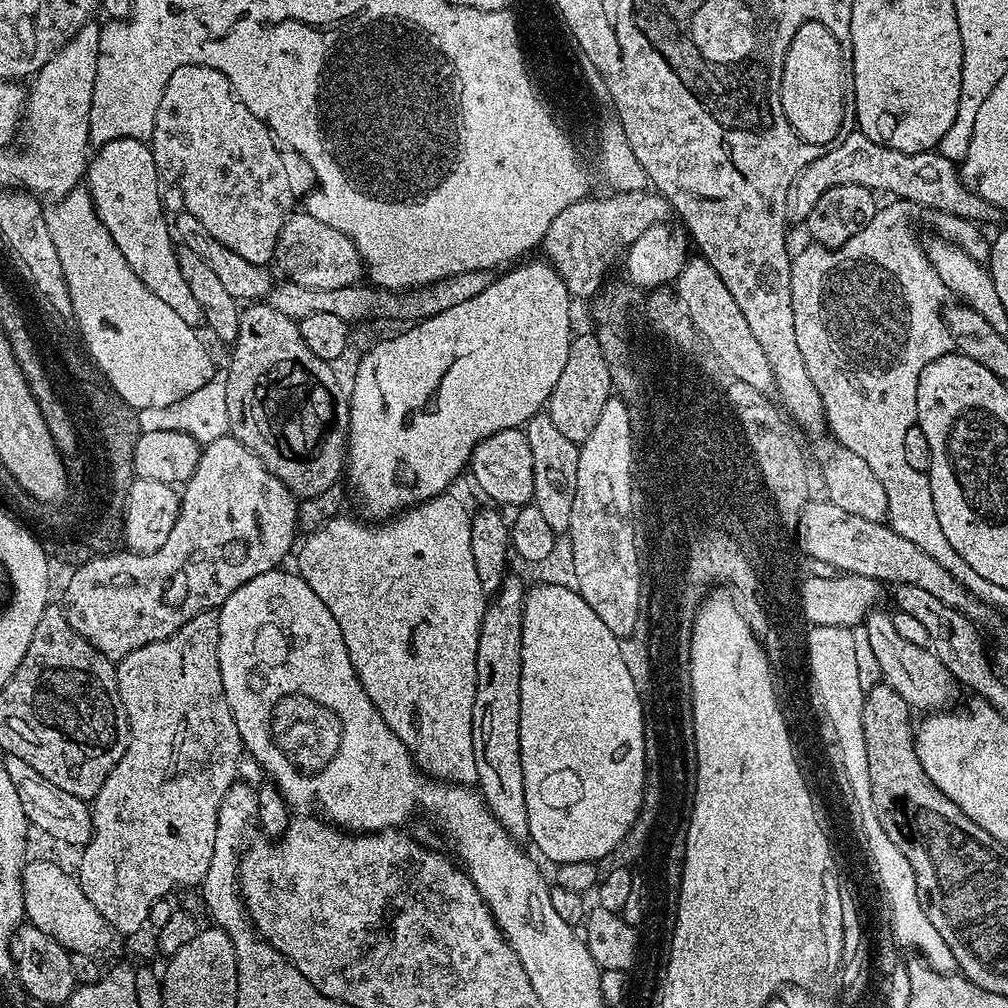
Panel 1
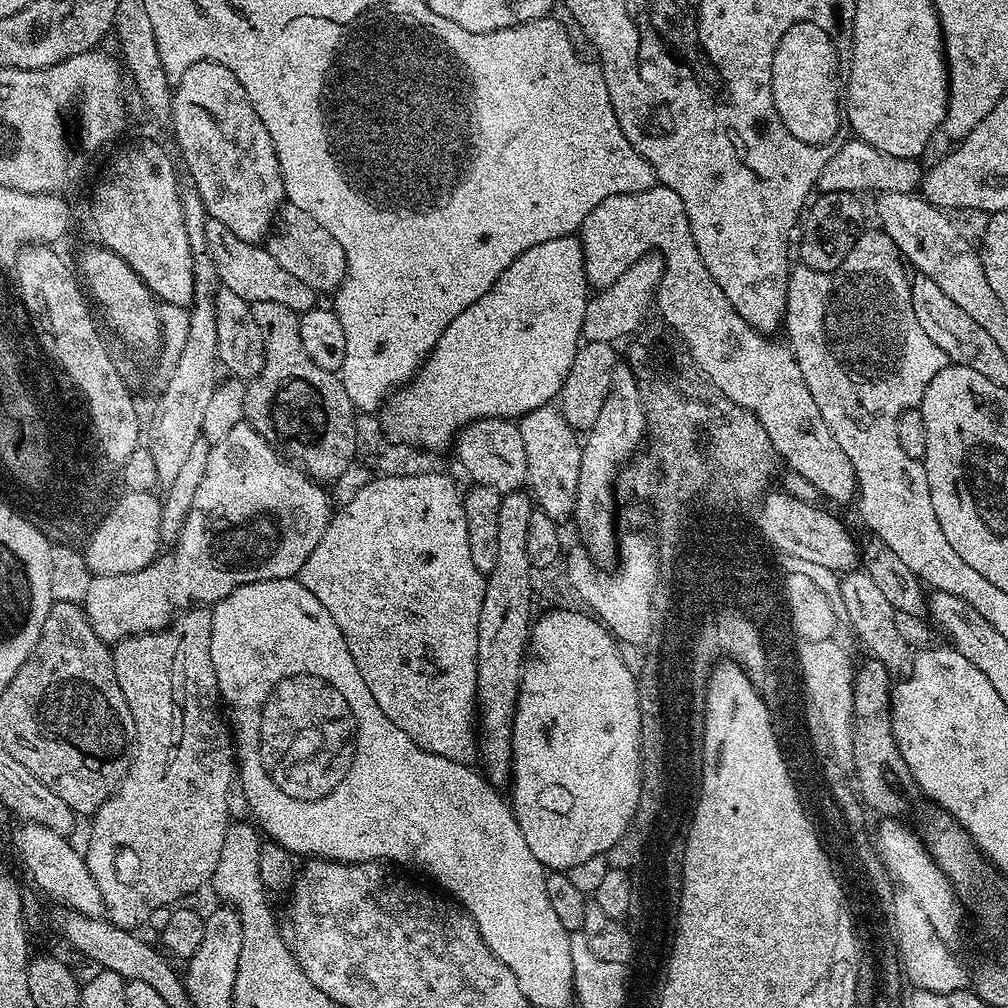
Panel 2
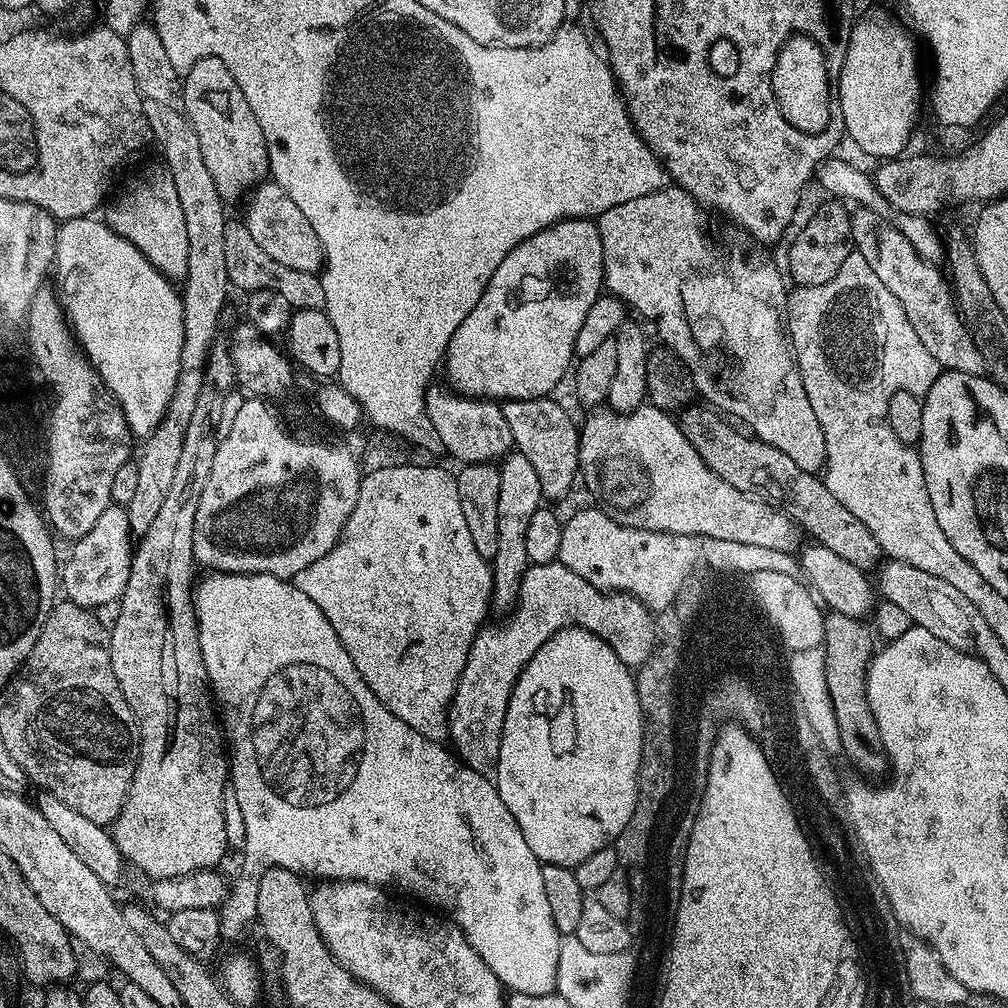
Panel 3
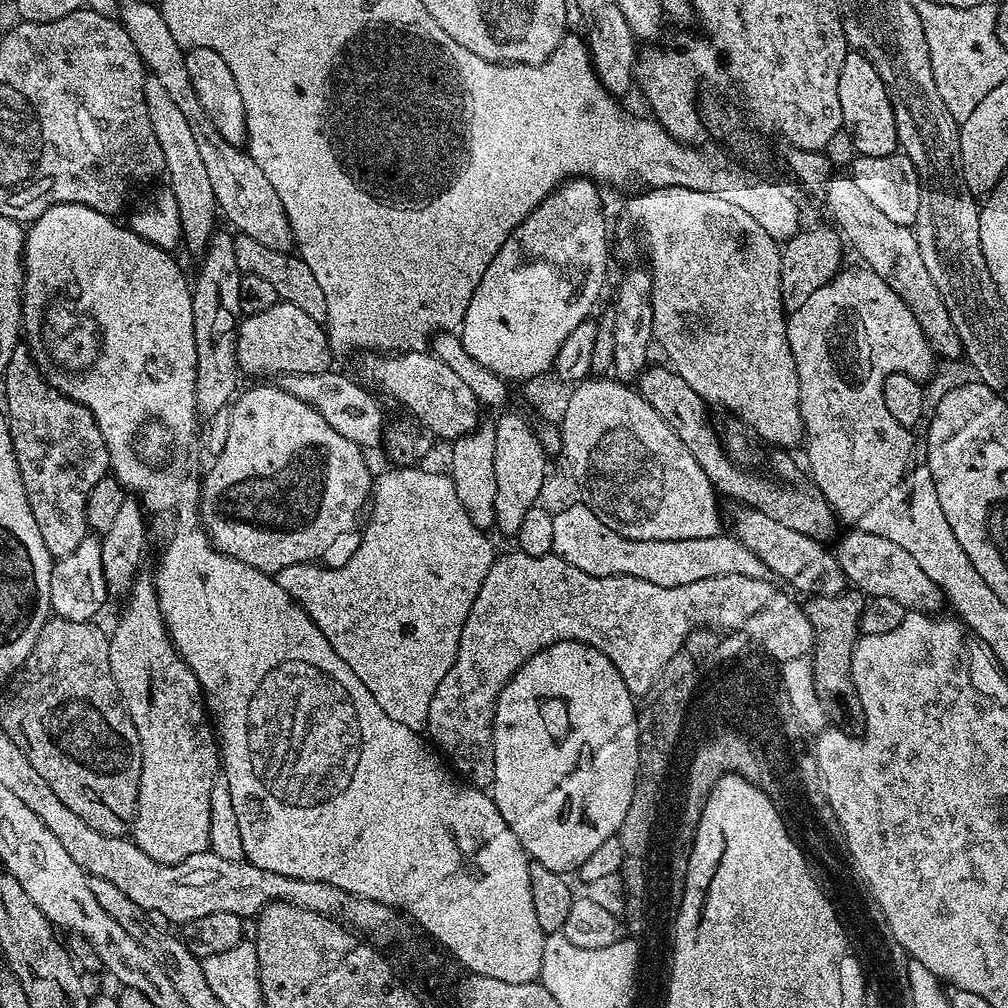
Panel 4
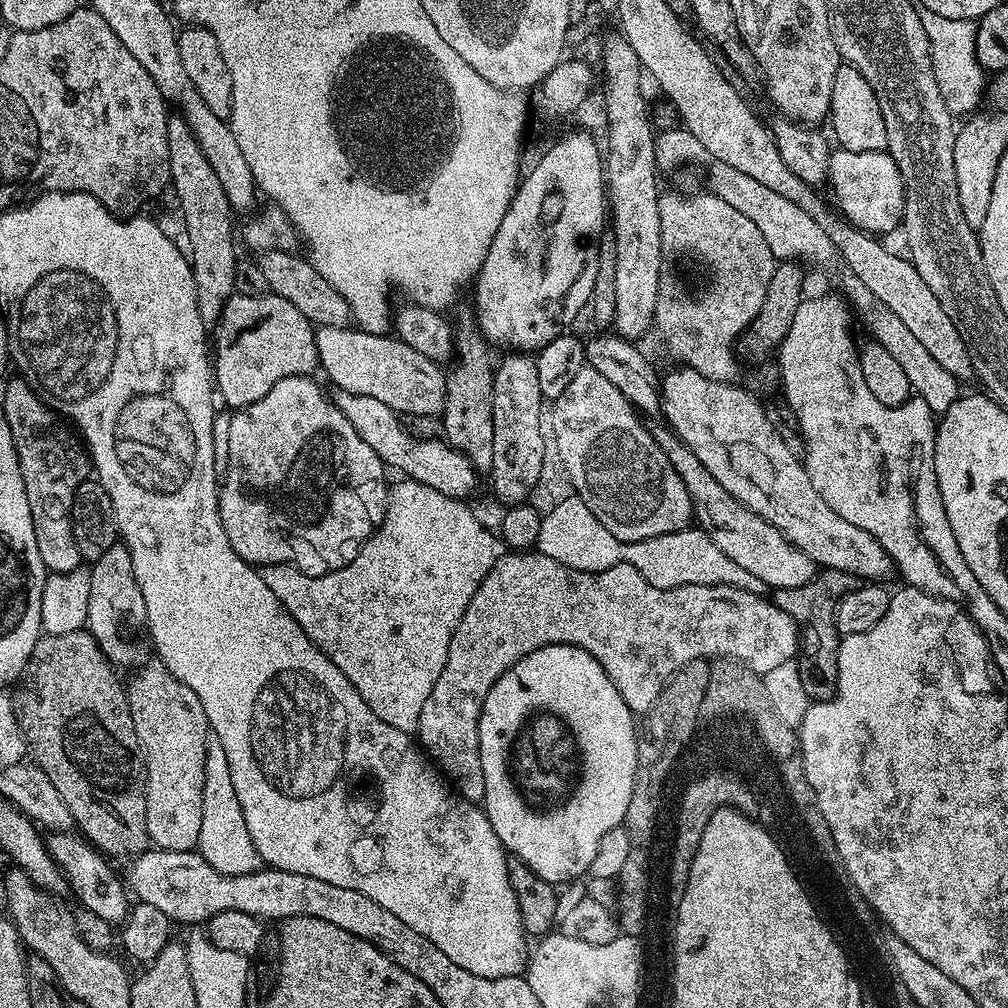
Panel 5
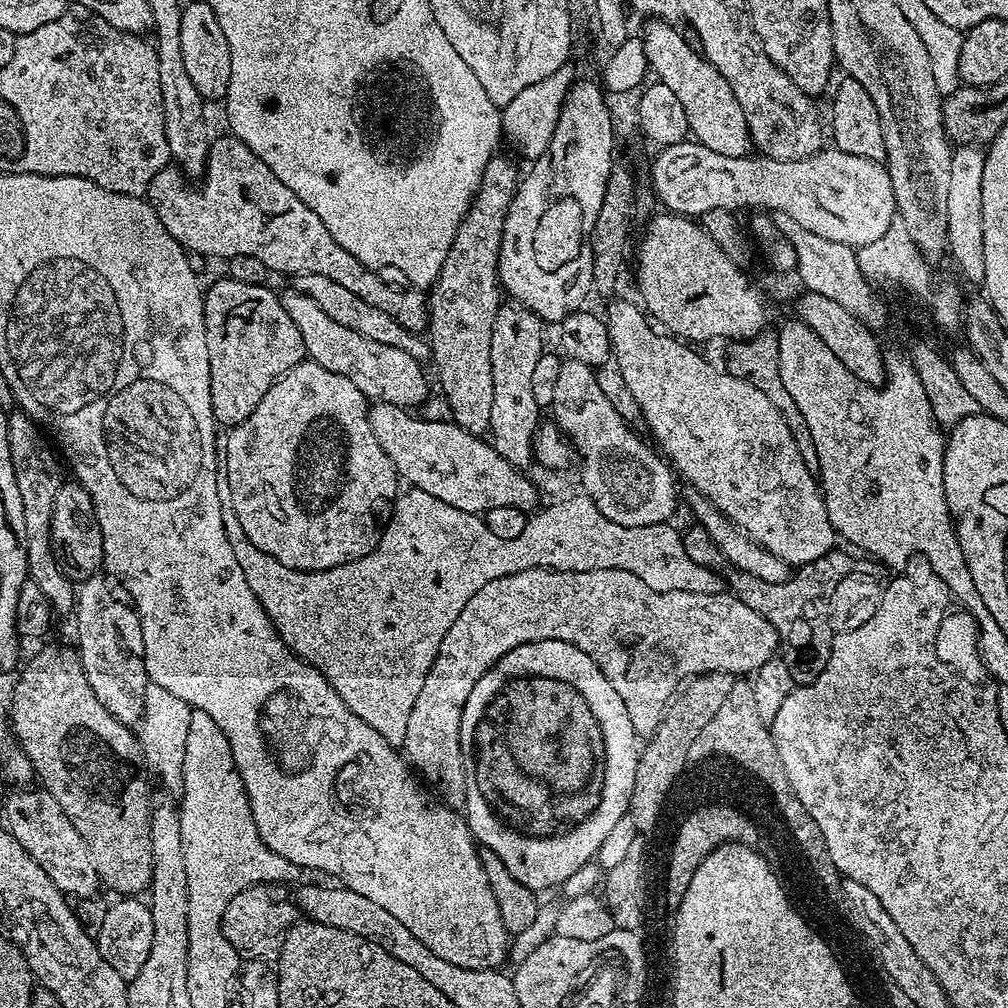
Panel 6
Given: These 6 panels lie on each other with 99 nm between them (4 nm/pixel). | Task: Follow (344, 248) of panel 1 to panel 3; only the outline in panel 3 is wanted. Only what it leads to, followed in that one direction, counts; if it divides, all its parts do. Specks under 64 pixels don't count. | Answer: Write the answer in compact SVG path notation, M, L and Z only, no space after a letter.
M260 182L251 189L247 200L248 213L242 216L244 225L250 230L254 242L258 242L258 246L262 246L270 258L294 270L319 273L323 269L324 251L318 242L318 234L314 234L314 226L306 222L306 214L294 206L282 186L274 182Z

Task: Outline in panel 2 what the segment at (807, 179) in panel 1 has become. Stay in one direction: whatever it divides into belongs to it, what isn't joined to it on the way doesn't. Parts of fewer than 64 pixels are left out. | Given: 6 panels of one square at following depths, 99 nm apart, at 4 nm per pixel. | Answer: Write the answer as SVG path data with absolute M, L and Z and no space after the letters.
M859 138L845 139L838 154L822 166L822 174L815 187L820 192L850 192L853 194L879 194L882 192L916 192L922 184L922 167L919 159L894 158L894 154L882 154L874 146Z

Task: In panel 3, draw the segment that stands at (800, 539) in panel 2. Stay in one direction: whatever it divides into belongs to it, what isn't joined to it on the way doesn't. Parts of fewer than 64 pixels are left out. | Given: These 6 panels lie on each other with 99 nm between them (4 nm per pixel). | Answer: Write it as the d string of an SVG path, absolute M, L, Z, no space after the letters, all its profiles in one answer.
M645 402L633 412L613 412L607 406L589 412L592 413L585 418L584 424L582 420L579 425L579 475L589 494L596 499L593 501L619 524L679 536L709 536L726 542L746 542L746 546L766 546L768 552L788 554L791 548L801 547L802 532L795 521L775 504L736 490L712 472L667 411Z

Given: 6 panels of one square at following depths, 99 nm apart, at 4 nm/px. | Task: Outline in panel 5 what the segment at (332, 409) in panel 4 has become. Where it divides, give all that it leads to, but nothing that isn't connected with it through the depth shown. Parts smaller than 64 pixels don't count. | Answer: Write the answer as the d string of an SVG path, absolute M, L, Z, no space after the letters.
M336 388L331 393L332 401L346 414L350 426L358 430L362 442L367 442L389 469L397 468L409 480L417 480L426 486L434 486L440 494L446 494L455 500L467 501L468 495L476 488L478 473L476 468L451 444L440 440L419 440L404 429L405 421L390 406L377 402L367 394L350 394Z

